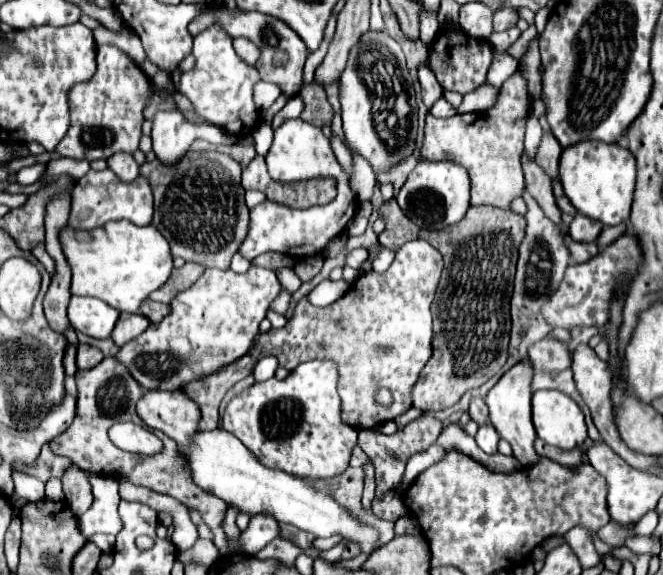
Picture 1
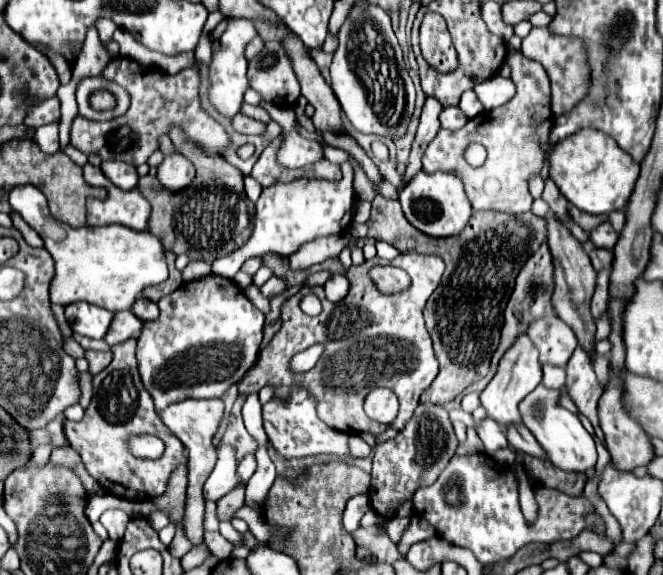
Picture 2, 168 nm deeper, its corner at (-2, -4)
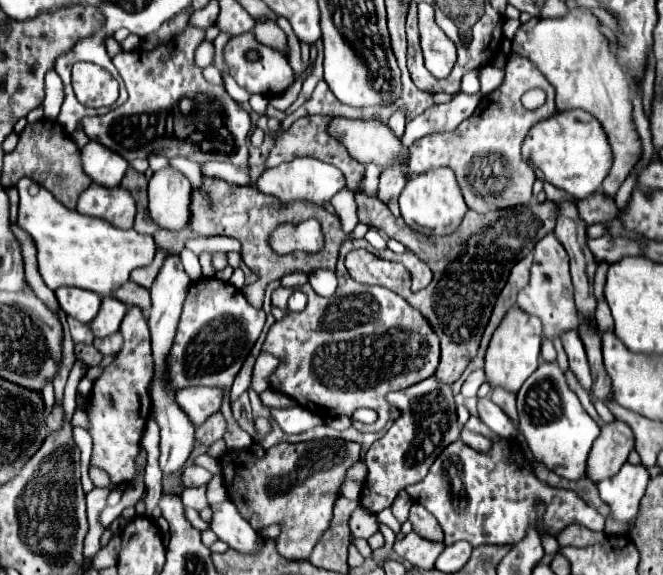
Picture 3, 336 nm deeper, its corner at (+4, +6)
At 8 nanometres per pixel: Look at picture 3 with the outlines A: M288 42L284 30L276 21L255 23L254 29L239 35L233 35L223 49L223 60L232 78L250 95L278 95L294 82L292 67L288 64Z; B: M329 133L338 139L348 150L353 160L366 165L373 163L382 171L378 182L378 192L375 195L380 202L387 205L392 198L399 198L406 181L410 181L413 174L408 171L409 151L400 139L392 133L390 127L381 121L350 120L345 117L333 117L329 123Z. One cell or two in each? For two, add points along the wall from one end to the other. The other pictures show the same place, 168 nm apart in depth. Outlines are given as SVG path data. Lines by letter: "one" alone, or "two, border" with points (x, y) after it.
A: two, border (251, 31), (261, 43), (274, 47), (286, 57)
B: two, border (382, 171), (387, 167), (398, 166), (403, 171), (406, 180)

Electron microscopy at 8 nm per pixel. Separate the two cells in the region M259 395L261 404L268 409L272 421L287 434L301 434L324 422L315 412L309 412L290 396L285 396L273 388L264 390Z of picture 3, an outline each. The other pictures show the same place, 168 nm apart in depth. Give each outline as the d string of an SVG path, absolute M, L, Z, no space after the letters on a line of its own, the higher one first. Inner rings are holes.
M269 388L261 392L260 400L262 401L262 405L269 409L284 409L288 408L291 405L297 405L293 398L290 396L285 396L285 394L281 394L277 390L273 390L273 388Z
M291 405L284 409L269 409L270 418L287 434L301 434L314 426L322 425L324 420L315 412L309 412L300 405Z

